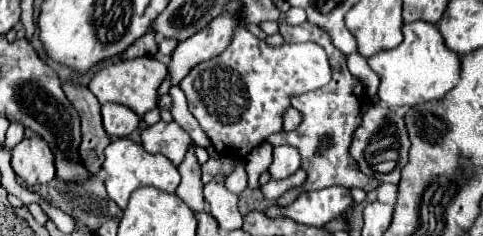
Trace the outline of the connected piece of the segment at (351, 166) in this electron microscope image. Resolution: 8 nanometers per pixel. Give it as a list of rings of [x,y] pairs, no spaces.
[[[285,22],[285,42],[315,42],[321,44],[329,56],[329,64],[333,70],[333,80],[309,94],[297,96],[293,98],[293,106],[303,114],[303,122],[299,124],[297,130],[293,132],[279,132],[267,138],[267,142],[271,142],[273,146],[279,144],[291,144],[299,150],[301,154],[301,168],[307,172],[307,180],[301,188],[291,190],[287,194],[283,194],[279,198],[279,204],[289,204],[291,200],[297,198],[297,194],[301,190],[319,190],[319,188],[327,188],[327,186],[345,186],[345,188],[363,188],[365,192],[373,190],[379,186],[379,182],[375,182],[375,178],[367,178],[359,166],[355,166],[355,160],[349,154],[349,146],[351,146],[351,138],[355,134],[355,130],[361,126],[363,114],[367,112],[371,98],[363,86],[363,82],[359,78],[355,78],[349,70],[347,70],[347,58],[335,50],[329,34],[319,28],[313,26],[309,22],[303,22],[299,26],[291,26]]]

